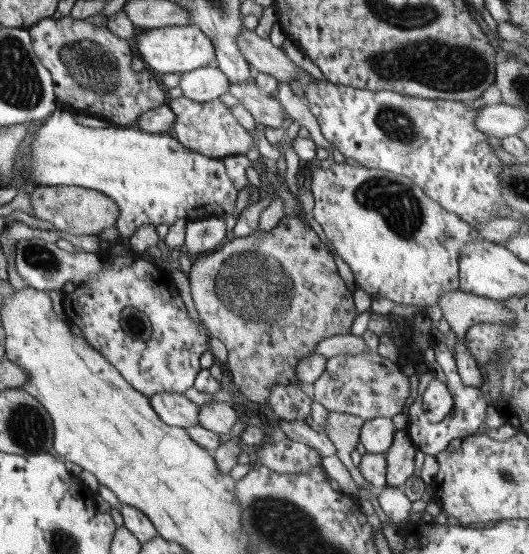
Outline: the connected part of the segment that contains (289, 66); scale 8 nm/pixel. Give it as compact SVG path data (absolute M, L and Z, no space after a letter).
M242 28L238 36L238 48L248 66L254 66L260 74L272 76L278 82L290 82L298 74L298 66L288 60L288 56L276 48L270 40L258 38L254 32Z

